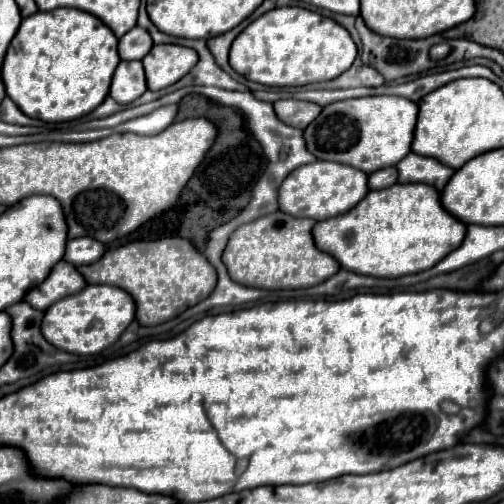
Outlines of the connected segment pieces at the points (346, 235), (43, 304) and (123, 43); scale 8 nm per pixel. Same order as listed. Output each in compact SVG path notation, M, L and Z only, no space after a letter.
M394 184L382 190L370 190L366 198L354 206L350 212L316 222L314 242L322 252L334 256L344 270L352 270L356 274L376 276L376 278L398 278L406 274L416 274L428 270L430 266L438 264L446 254L456 250L466 236L466 224L458 222L458 218L450 216L440 202L440 192L434 186L426 184Z
M60 260L54 270L50 272L50 276L46 278L46 282L42 282L40 286L32 288L26 294L26 302L30 302L30 306L38 308L38 310L48 310L54 302L70 296L70 294L78 294L80 290L86 288L86 280L84 276L76 270L76 266L72 266L66 260Z
M134 26L130 32L126 32L120 38L118 54L122 60L142 60L152 46L154 46L154 42L152 42L148 30Z

